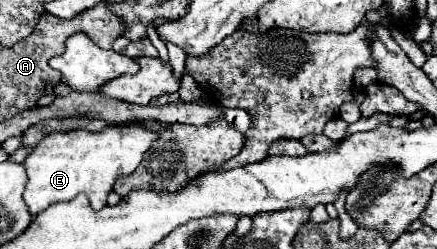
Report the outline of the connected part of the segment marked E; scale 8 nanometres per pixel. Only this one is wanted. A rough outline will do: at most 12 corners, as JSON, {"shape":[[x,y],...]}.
{"shape":[[111,125],[45,135],[23,163],[35,217],[87,195],[107,205],[157,133]]}

